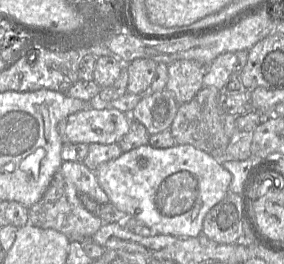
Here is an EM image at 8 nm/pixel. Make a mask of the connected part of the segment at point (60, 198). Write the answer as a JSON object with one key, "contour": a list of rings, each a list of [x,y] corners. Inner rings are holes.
{"contour":[[[63,161],[42,199],[28,208],[28,224],[57,230],[65,234],[70,241],[91,239],[103,223],[96,215],[84,207],[80,200],[81,193],[90,195],[99,205],[110,202],[98,183],[95,171],[90,170],[80,162]]]}

